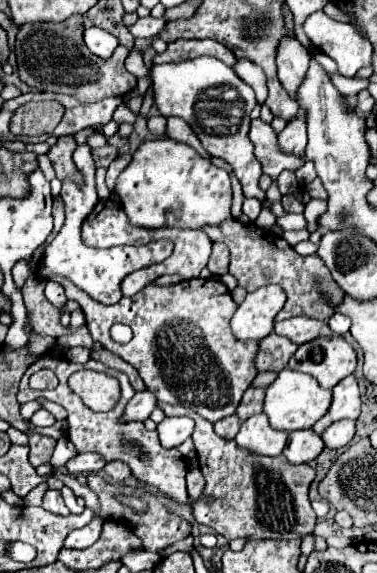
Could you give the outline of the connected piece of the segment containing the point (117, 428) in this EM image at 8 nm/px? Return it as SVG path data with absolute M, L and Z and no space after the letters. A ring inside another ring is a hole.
M46 356L46 358L40 358L40 360L38 360L38 362L36 362L36 364L32 364L32 366L30 366L30 372L26 372L26 374L24 374L24 376L22 376L22 382L20 382L20 392L18 392L18 402L20 402L20 404L24 404L24 403L28 402L28 400L36 400L36 398L46 398L46 400L50 400L50 402L56 402L56 404L60 404L60 406L64 406L64 408L66 408L66 412L68 412L68 422L70 422L70 430L68 430L68 440L70 440L70 442L72 442L72 444L74 444L74 446L76 446L76 448L78 448L78 450L80 450L80 452L98 452L98 454L100 454L100 456L102 456L102 458L104 458L104 460L106 460L106 462L112 462L112 460L122 460L122 462L126 462L126 464L128 464L128 466L130 466L130 468L132 468L132 474L134 474L134 476L136 476L136 478L138 478L138 480L140 480L140 482L144 482L144 484L148 484L148 486L154 486L154 488L158 488L158 490L160 490L160 492L162 492L162 494L166 494L166 496L168 496L168 498L170 498L170 500L176 500L176 502L178 502L178 504L188 504L188 506L190 506L190 504L192 504L192 500L190 500L190 498L188 498L188 492L186 492L186 470L188 470L188 466L186 466L186 458L184 458L184 456L182 456L182 454L180 454L180 452L178 452L178 450L176 450L176 448L172 448L172 450L164 450L164 448L162 448L162 446L160 446L160 442L158 442L158 434L156 434L156 432L150 432L150 430L146 430L146 426L144 426L144 424L142 424L142 422L128 422L128 424L120 424L120 422L118 422L118 418L120 418L120 416L122 416L122 412L124 412L124 406L126 406L126 404L128 404L128 400L130 400L130 398L132 398L132 396L134 396L134 388L132 388L132 386L130 386L130 382L128 382L128 378L126 378L126 376L124 376L124 374L122 374L122 372L118 372L118 370L112 370L112 368L108 368L108 366L104 366L104 364L102 364L102 362L96 362L96 360L88 360L88 362L86 362L86 364L84 364L84 366L82 366L82 364L74 364L74 362L68 362L68 360L64 360L64 358L48 358L48 356ZM42 368L48 368L48 370L52 370L52 372L54 372L54 374L56 374L56 378L58 378L58 380L60 380L60 384L58 384L58 386L56 386L56 388L54 388L54 390L32 390L32 388L30 388L30 384L28 384L28 380L30 380L30 376L32 376L32 374L34 374L34 372L38 372L38 370L42 370ZM80 368L90 368L90 370L98 370L98 372L104 372L104 374L110 374L110 376L114 376L114 378L116 378L116 380L118 380L118 382L120 382L120 388L122 388L122 394L120 394L120 400L118 400L118 404L116 404L116 406L114 406L114 408L112 408L112 410L110 410L110 412L92 412L92 410L90 410L90 408L88 408L88 406L86 406L86 404L84 404L84 402L82 402L82 400L80 400L80 396L78 396L78 394L74 394L74 392L72 392L72 390L70 390L70 386L68 386L68 378L70 378L70 374L74 374L74 372L76 372L76 370L80 370ZM30 372L32 372L32 374L30 374Z

